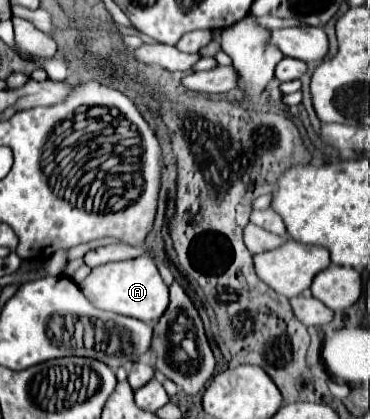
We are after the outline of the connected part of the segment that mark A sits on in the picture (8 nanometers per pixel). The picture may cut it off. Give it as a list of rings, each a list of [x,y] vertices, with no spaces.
[[[141,255],[137,259],[105,263],[91,271],[91,275],[79,285],[85,297],[103,311],[113,311],[139,321],[157,321],[169,305],[169,287],[159,275],[153,257]]]

